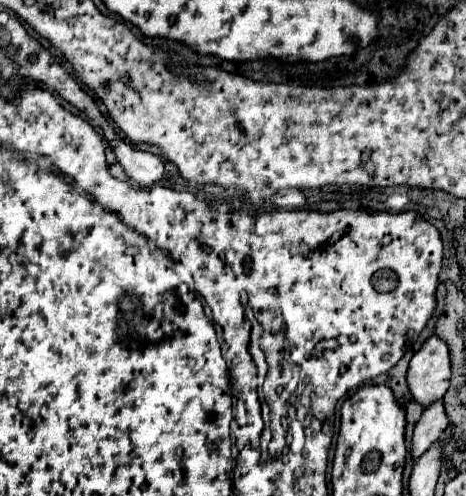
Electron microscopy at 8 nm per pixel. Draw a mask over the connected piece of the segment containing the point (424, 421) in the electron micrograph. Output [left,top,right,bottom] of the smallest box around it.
[413,401,449,457]

